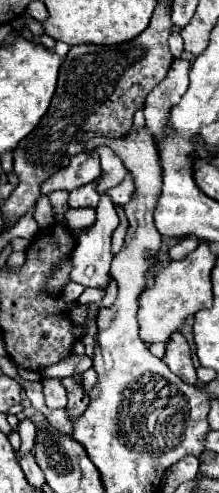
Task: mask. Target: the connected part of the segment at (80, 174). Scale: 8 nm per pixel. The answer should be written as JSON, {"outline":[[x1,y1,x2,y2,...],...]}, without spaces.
{"outline":[[95,150,81,152,81,154,75,154,71,158,67,168,53,174,53,178,49,178,49,182,45,182,45,186,41,186,41,192,43,194,49,194,53,190,71,192,79,186,85,186,85,184,93,182,99,174,101,174,99,154,95,154]]}

